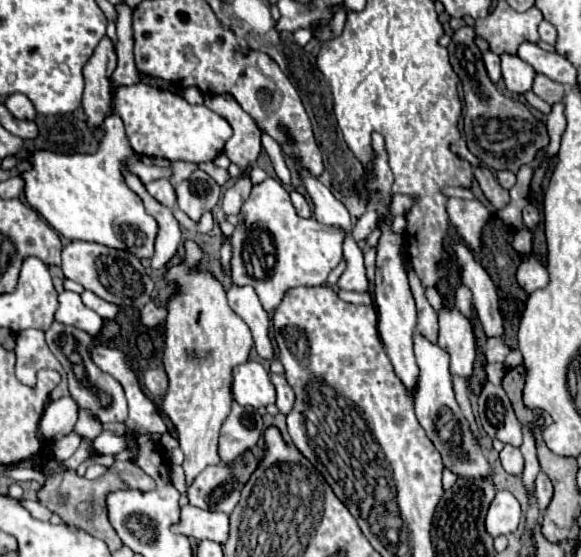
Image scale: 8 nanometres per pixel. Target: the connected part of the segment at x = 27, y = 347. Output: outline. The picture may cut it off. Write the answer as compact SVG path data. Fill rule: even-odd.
M26 329L16 335L16 377L20 383L36 383L36 373L40 369L54 369L62 375L62 383L50 393L50 399L60 399L68 393L66 371L60 361L48 349L44 341L44 331Z

